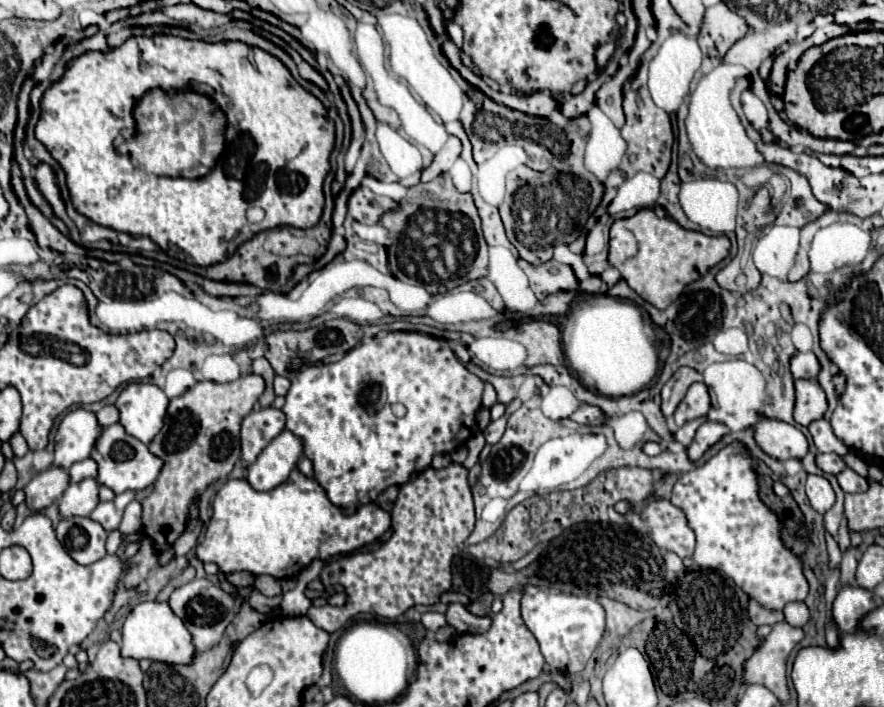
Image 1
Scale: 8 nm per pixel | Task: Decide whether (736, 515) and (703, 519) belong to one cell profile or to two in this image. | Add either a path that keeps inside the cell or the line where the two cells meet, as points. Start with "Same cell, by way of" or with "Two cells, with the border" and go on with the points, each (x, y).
Same cell, by way of (720, 519)

